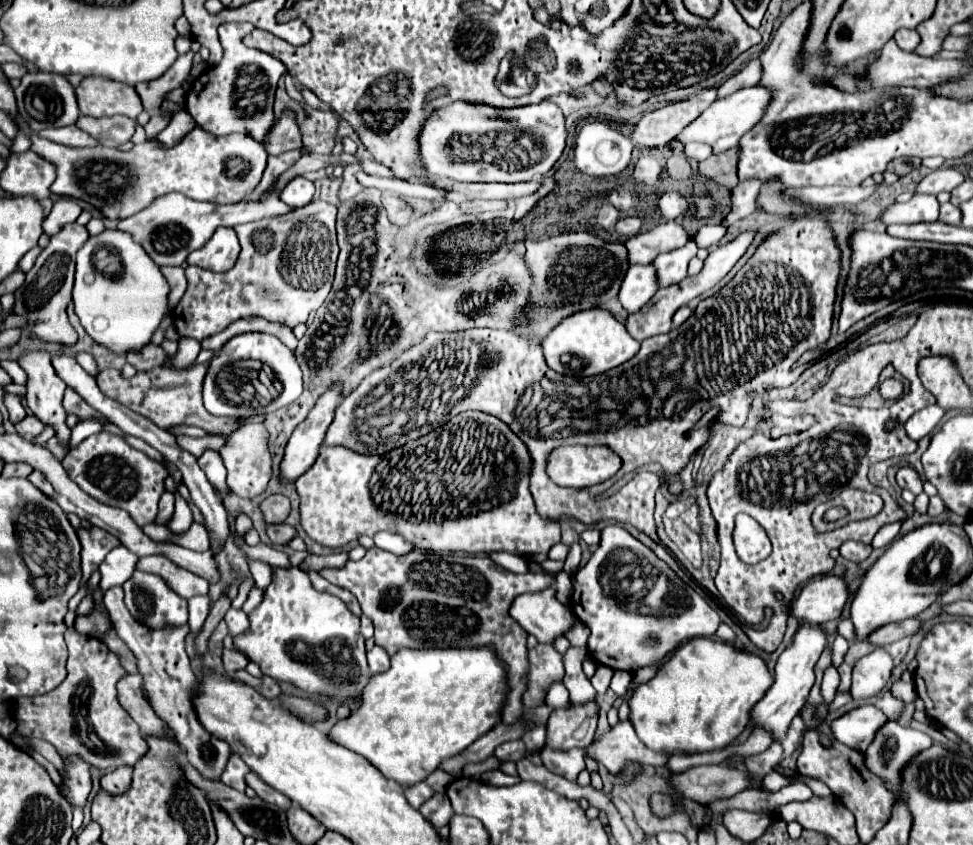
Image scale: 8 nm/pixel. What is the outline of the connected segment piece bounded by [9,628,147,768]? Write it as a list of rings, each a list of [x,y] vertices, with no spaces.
[[[67,628],[65,642],[69,648],[65,682],[43,696],[21,696],[21,698],[11,700],[9,712],[15,720],[19,720],[17,732],[23,736],[29,736],[29,738],[35,736],[35,738],[47,740],[57,748],[61,758],[79,756],[93,768],[117,768],[123,764],[133,766],[139,758],[143,758],[143,754],[147,754],[147,740],[141,736],[139,726],[127,714],[127,710],[123,710],[123,706],[119,706],[115,686],[117,686],[119,678],[127,676],[127,672],[123,672],[119,658],[111,650],[107,650],[107,646],[97,638],[79,634],[75,628]]]

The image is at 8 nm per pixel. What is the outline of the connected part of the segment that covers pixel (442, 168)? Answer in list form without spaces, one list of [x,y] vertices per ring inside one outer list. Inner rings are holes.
[[[455,100],[447,106],[433,110],[419,132],[419,160],[429,176],[451,178],[455,182],[527,182],[545,176],[559,160],[565,148],[565,118],[561,110],[551,102],[517,106],[517,108],[495,108],[481,102]],[[493,136],[529,136],[533,144],[541,146],[541,160],[527,166],[509,168],[507,160],[493,160]]]

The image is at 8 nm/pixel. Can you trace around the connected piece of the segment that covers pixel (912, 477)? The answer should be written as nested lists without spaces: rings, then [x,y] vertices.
[[[903,466],[903,468],[899,468],[897,470],[897,484],[901,486],[901,488],[909,488],[913,494],[921,494],[923,492],[923,488],[921,488],[921,478],[919,478],[919,474],[917,474],[917,470],[915,468],[911,468],[911,466]]]

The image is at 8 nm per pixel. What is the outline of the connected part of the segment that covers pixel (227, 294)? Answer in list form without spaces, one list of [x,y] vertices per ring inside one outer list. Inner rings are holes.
[[[307,204],[303,208],[297,208],[295,212],[281,216],[281,218],[265,218],[259,222],[249,222],[249,224],[239,224],[235,226],[235,232],[241,242],[241,252],[235,262],[235,266],[227,272],[209,272],[197,266],[187,266],[185,276],[187,276],[187,290],[179,304],[173,308],[173,324],[175,330],[181,336],[191,336],[191,338],[209,338],[221,330],[225,330],[231,322],[247,316],[263,316],[267,320],[283,322],[287,326],[295,326],[299,322],[305,322],[307,316],[317,310],[333,284],[333,274],[335,274],[335,260],[339,254],[337,248],[337,230],[335,230],[335,218],[337,218],[337,208],[331,204]],[[269,276],[279,276],[269,284]],[[295,282],[305,282],[305,290],[297,286]]]

